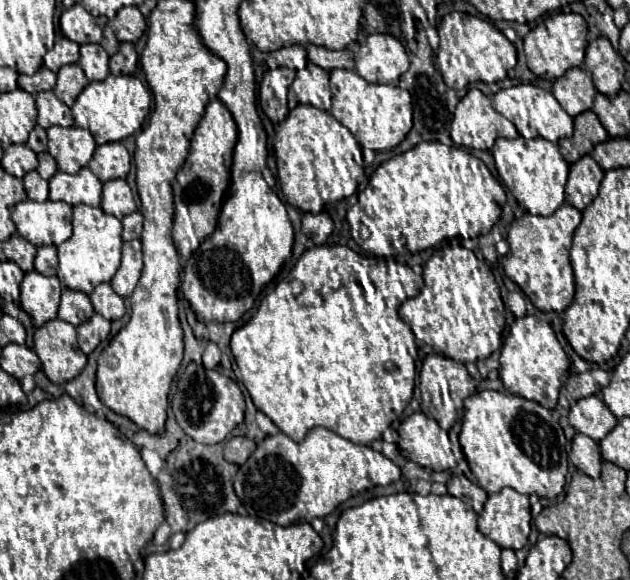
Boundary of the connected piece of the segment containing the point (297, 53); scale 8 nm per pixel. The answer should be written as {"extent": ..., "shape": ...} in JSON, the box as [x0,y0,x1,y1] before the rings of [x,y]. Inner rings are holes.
{"extent":[265,45,306,69],"shape":[[[292,45],[282,47],[278,51],[266,55],[265,64],[269,69],[287,67],[290,69],[302,69],[306,67],[306,47],[304,45]]]}

